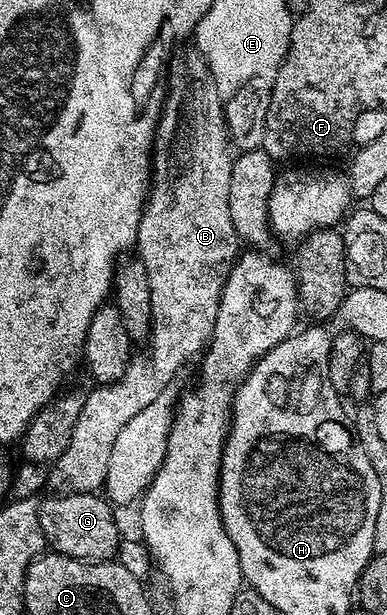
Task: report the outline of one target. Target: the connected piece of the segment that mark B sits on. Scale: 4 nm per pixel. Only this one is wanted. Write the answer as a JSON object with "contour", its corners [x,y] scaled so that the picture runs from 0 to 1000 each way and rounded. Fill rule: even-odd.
{"contour":[[[463,85],[429,104],[424,177],[403,202],[393,289],[349,395],[349,402],[362,403],[357,420],[377,433],[377,446],[388,452],[393,543],[377,554],[382,579],[344,577],[315,615],[292,624],[240,629],[240,637],[217,644],[217,659],[202,673],[202,686],[191,686],[171,732],[160,732],[152,745],[121,763],[121,792],[158,807],[266,795],[274,763],[284,758],[284,737],[295,733],[295,719],[315,693],[326,693],[346,673],[377,667],[377,660],[388,660],[388,654],[398,654],[398,647],[408,647],[408,641],[447,623],[444,616],[494,579],[514,580],[525,574],[548,551],[579,455],[615,415],[615,385],[592,343],[594,276],[605,247],[589,226],[589,202],[579,197],[579,163],[514,85]]]}

